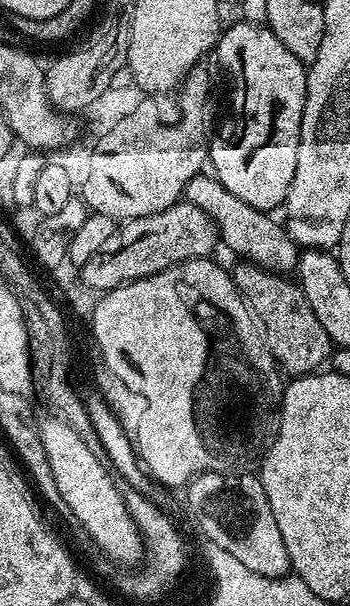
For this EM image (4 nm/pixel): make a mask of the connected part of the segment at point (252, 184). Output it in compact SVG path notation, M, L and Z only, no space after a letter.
M237 23L232 25L231 28L229 25L219 35L216 45L218 64L226 71L226 76L230 79L230 105L227 106L226 113L223 114L222 121L218 124L218 129L215 132L213 129L212 135L209 137L208 164L212 169L213 175L217 176L219 182L224 186L224 190L232 190L232 194L236 194L236 198L241 198L244 202L248 202L248 206L256 206L256 210L273 213L275 211L274 208L281 209L285 205L286 195L292 186L292 178L296 178L296 154L300 150L300 126L302 125L302 111L306 101L306 74L308 68L307 65L298 61L296 54L291 54L284 47L284 42L280 42L280 38L276 38L276 34L272 34L270 28L261 24Z

